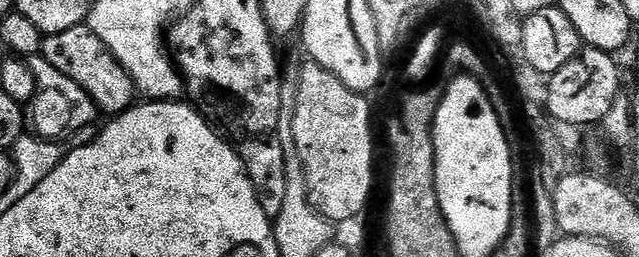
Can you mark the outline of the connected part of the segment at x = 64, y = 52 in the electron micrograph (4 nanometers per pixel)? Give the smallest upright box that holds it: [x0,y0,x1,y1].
[40,26,136,116]

